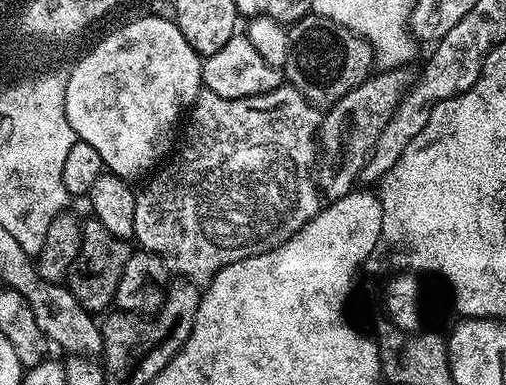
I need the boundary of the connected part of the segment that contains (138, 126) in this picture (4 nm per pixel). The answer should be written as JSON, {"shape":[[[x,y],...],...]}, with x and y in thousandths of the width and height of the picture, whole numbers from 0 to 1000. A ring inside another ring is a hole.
{"shape":[[[291,44],[245,62],[178,119],[180,148],[156,169],[156,190],[144,190],[132,216],[128,268],[150,358],[186,382],[217,447],[233,460],[269,465],[281,449],[296,452],[340,395],[356,332],[354,291],[362,262],[364,283],[383,273],[393,234],[403,229],[401,161],[385,127],[374,122],[344,55]]]}

